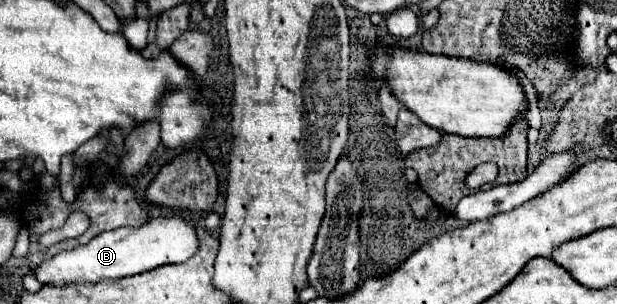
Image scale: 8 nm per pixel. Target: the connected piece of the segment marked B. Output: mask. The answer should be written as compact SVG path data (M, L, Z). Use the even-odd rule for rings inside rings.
M159 216L145 222L139 228L123 226L117 230L103 232L95 236L89 244L79 246L69 252L59 252L55 258L45 260L33 276L41 284L75 284L75 282L99 282L99 280L115 280L125 276L135 276L139 272L147 272L165 264L179 264L189 260L199 250L199 238L195 226L181 216Z

